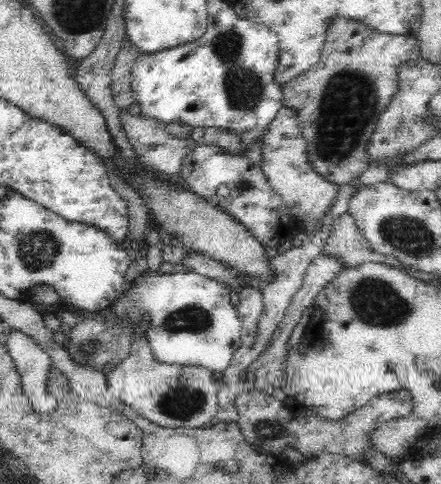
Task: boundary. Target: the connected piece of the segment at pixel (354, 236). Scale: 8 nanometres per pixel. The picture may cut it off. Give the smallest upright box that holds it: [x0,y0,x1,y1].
[320,212,400,270]

